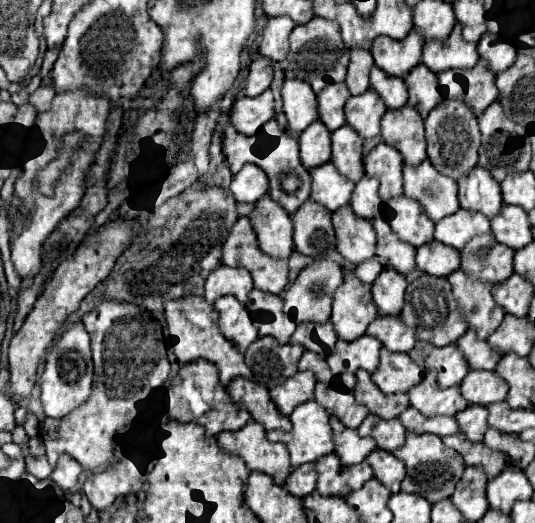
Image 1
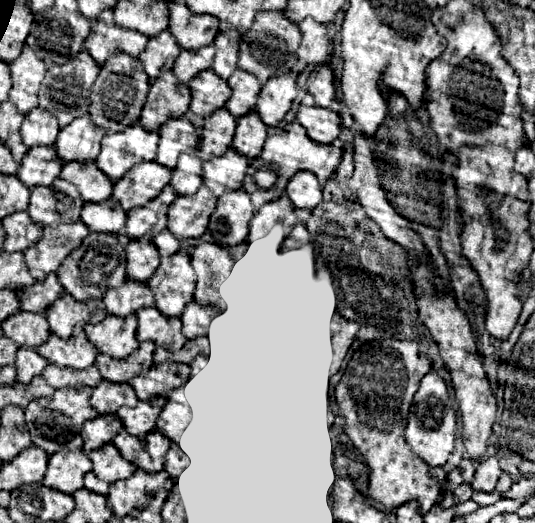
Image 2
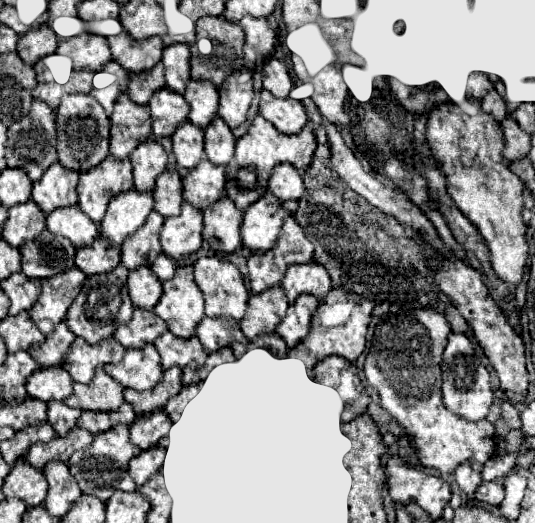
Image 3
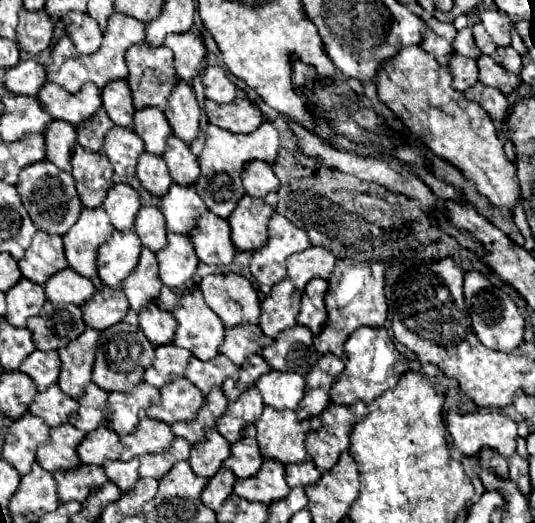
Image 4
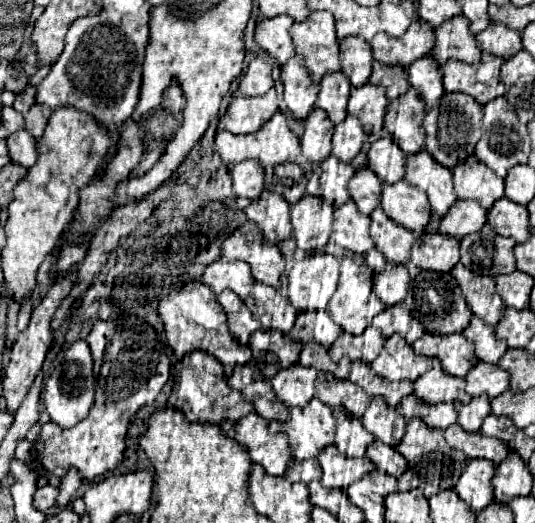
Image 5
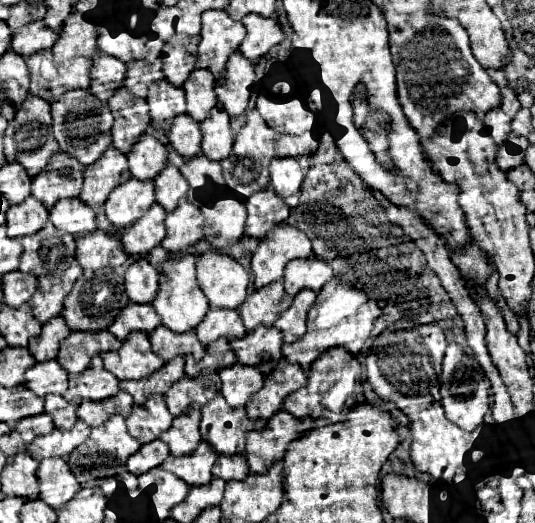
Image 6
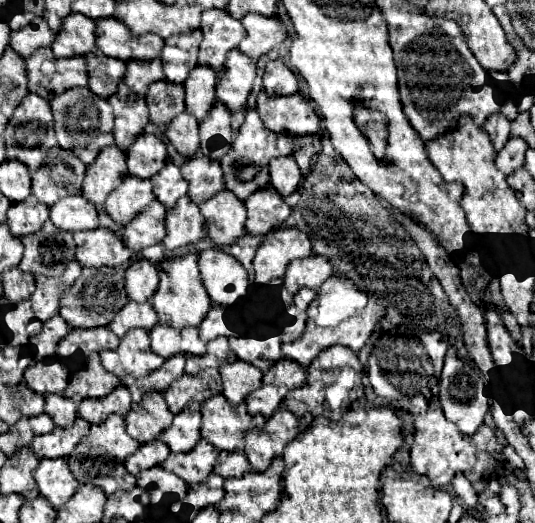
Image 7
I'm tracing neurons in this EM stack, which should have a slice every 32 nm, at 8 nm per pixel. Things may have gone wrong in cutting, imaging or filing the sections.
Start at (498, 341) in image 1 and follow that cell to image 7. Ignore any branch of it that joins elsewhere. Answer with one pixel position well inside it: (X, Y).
(18, 324)

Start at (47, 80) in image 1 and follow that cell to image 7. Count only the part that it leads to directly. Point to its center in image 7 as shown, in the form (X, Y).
(499, 126)

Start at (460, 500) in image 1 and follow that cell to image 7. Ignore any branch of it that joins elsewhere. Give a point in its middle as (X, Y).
(54, 477)

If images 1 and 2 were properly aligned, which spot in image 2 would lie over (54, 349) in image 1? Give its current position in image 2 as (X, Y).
(452, 399)

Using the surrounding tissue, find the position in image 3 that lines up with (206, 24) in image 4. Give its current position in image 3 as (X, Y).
(286, 17)

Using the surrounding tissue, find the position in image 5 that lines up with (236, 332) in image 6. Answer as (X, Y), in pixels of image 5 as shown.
(298, 332)

